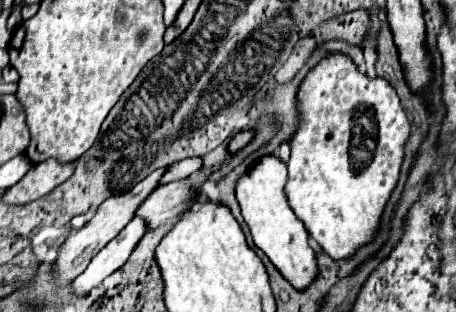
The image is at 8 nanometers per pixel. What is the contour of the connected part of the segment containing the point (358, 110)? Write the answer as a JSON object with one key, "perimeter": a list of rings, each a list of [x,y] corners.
{"perimeter":[[[328,52],[306,76],[304,80],[300,82],[300,88],[296,92],[296,110],[298,110],[298,128],[290,140],[290,148],[292,148],[292,154],[290,154],[290,160],[288,160],[288,182],[286,182],[286,196],[288,196],[288,204],[294,208],[294,214],[304,222],[306,230],[314,236],[314,240],[318,242],[318,246],[330,254],[334,260],[342,260],[342,258],[348,258],[354,254],[354,250],[366,242],[372,240],[374,236],[374,230],[378,226],[378,218],[384,210],[384,204],[390,196],[390,192],[394,190],[396,182],[398,182],[398,174],[400,174],[400,164],[402,164],[402,148],[404,148],[404,142],[408,138],[408,132],[410,132],[410,124],[408,124],[408,118],[400,106],[400,98],[396,94],[396,90],[384,80],[384,78],[370,78],[368,74],[360,72],[354,64],[354,60],[344,54],[344,52]]]}

